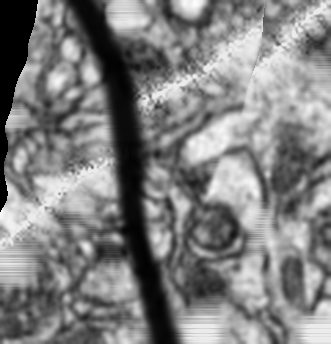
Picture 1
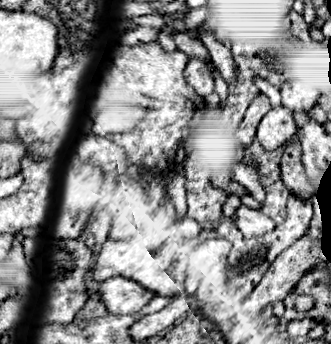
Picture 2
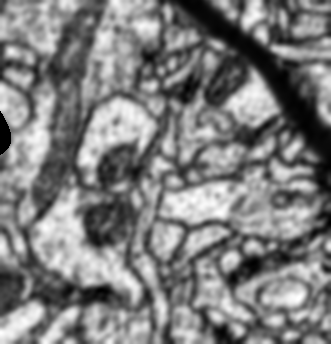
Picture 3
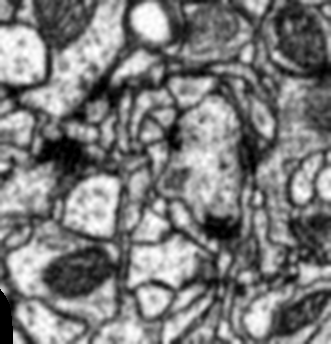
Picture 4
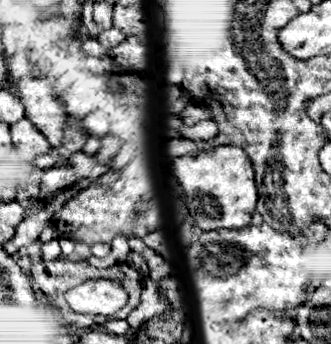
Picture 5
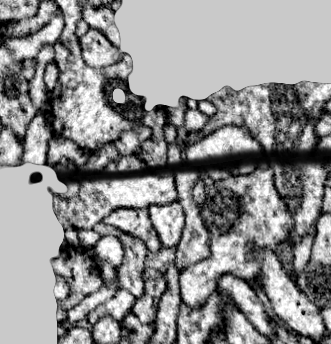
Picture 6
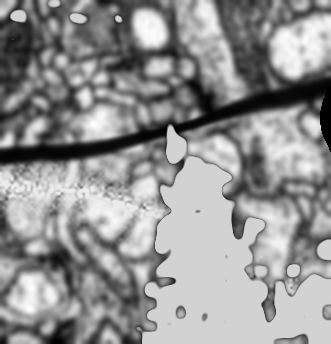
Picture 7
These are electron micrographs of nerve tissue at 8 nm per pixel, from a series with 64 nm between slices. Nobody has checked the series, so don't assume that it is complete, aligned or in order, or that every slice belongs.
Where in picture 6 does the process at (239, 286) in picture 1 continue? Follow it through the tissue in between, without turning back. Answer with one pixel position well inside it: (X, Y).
(242, 211)

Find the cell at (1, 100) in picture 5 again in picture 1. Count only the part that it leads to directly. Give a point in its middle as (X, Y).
(71, 50)

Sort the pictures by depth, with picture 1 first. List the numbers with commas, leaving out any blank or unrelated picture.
1, 6, 3, 5, 7, 2, 4

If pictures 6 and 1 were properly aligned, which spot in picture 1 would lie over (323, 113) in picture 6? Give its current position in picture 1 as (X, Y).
(328, 151)

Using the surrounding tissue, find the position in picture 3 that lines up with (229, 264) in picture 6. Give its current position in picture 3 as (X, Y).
(100, 274)

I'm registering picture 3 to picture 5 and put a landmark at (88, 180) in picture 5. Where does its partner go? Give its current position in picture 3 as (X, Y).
(302, 169)

